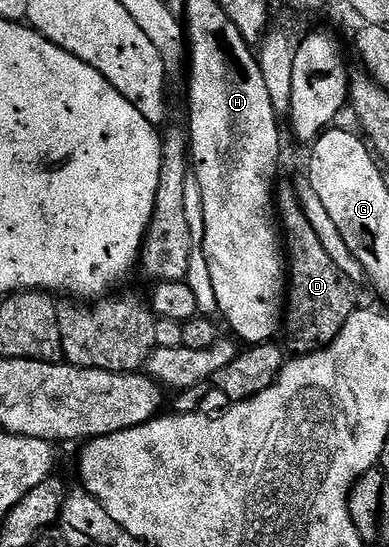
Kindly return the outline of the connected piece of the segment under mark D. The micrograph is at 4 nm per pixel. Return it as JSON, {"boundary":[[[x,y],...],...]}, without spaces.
{"boundary":[[[280,184],[277,189],[277,220],[285,234],[285,256],[289,262],[289,284],[287,287],[287,299],[285,302],[285,333],[287,329],[286,348],[292,349],[292,354],[302,355],[305,353],[315,353],[318,349],[324,349],[345,327],[349,315],[353,315],[357,308],[355,302],[356,282],[345,275],[345,271],[337,268],[337,263],[333,263],[333,258],[325,251],[321,239],[313,232],[313,226],[309,223],[308,216],[301,207],[297,199],[297,191],[294,184]]]}

